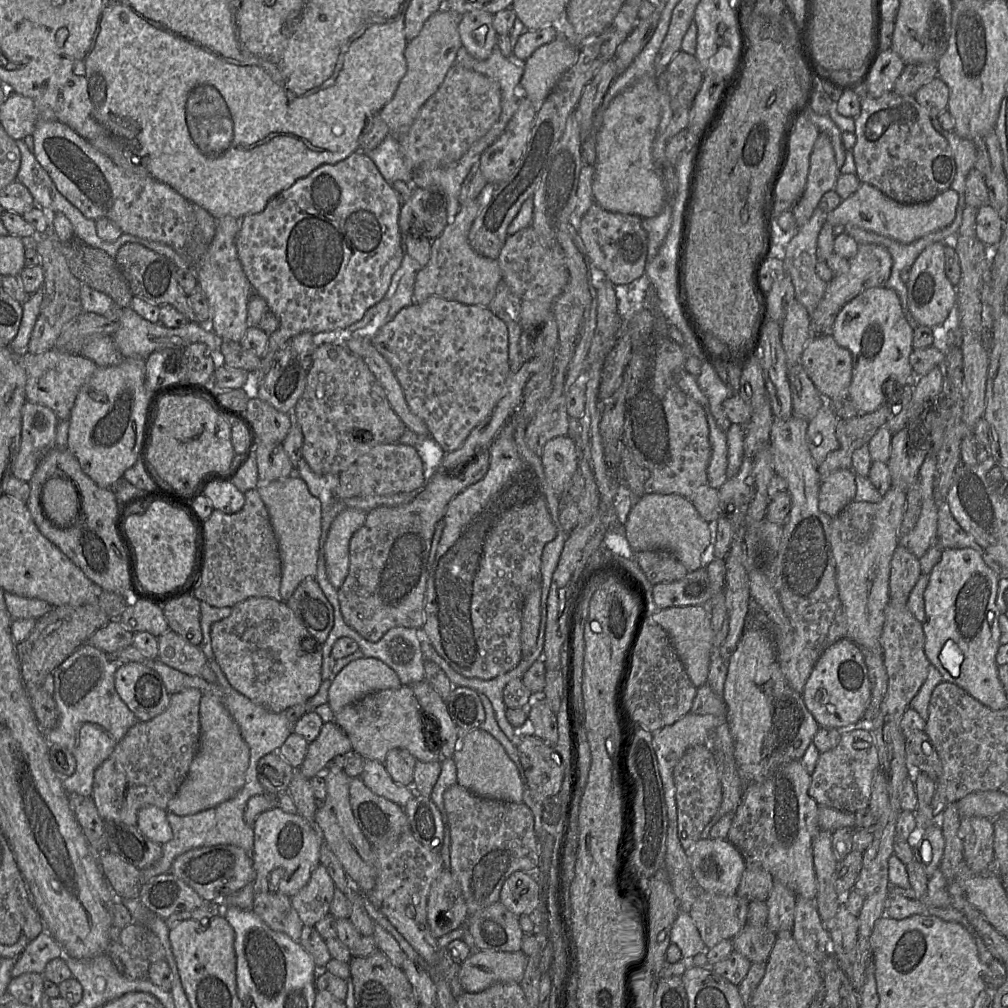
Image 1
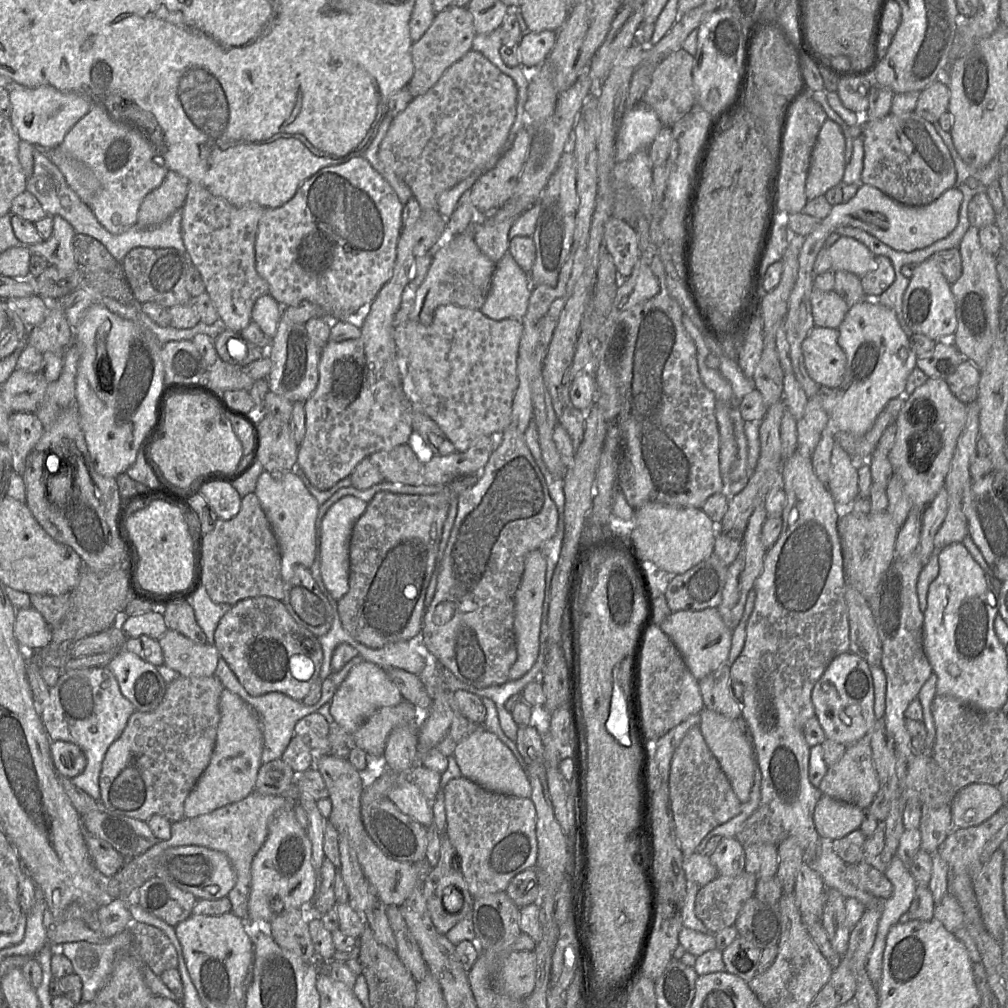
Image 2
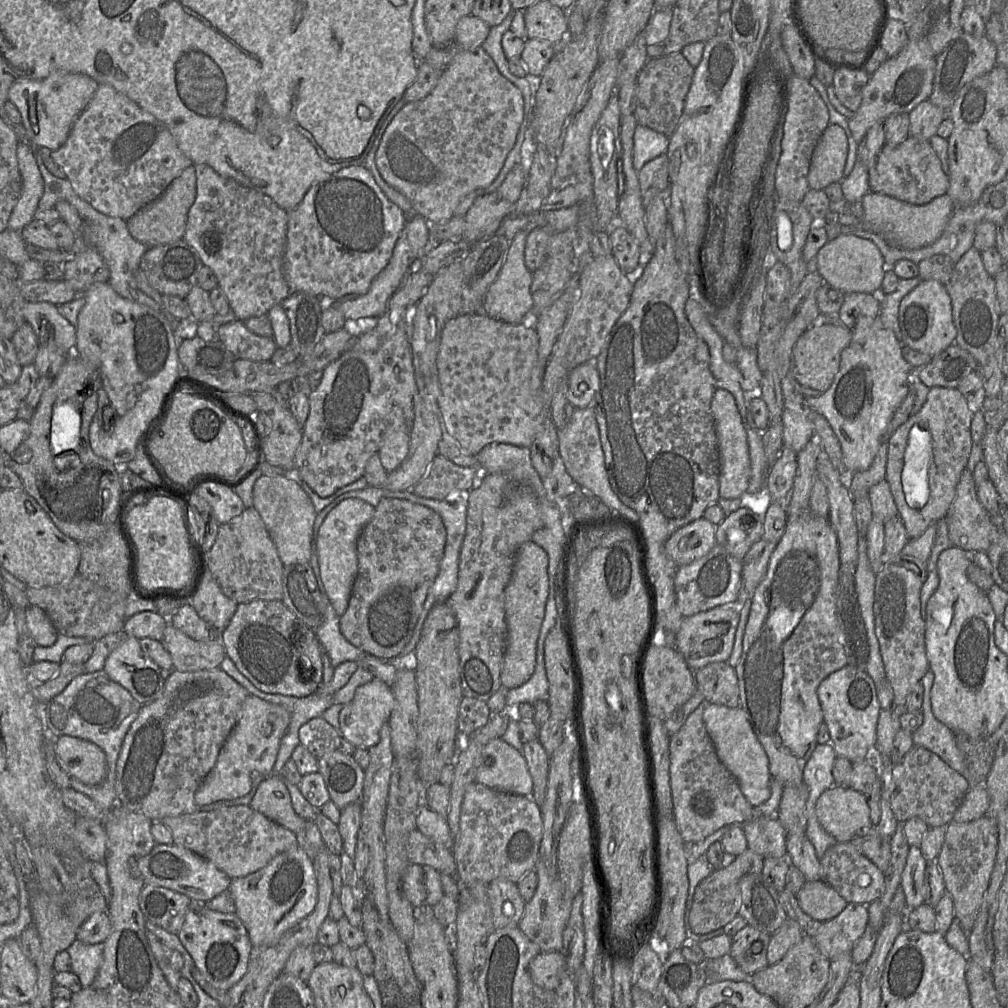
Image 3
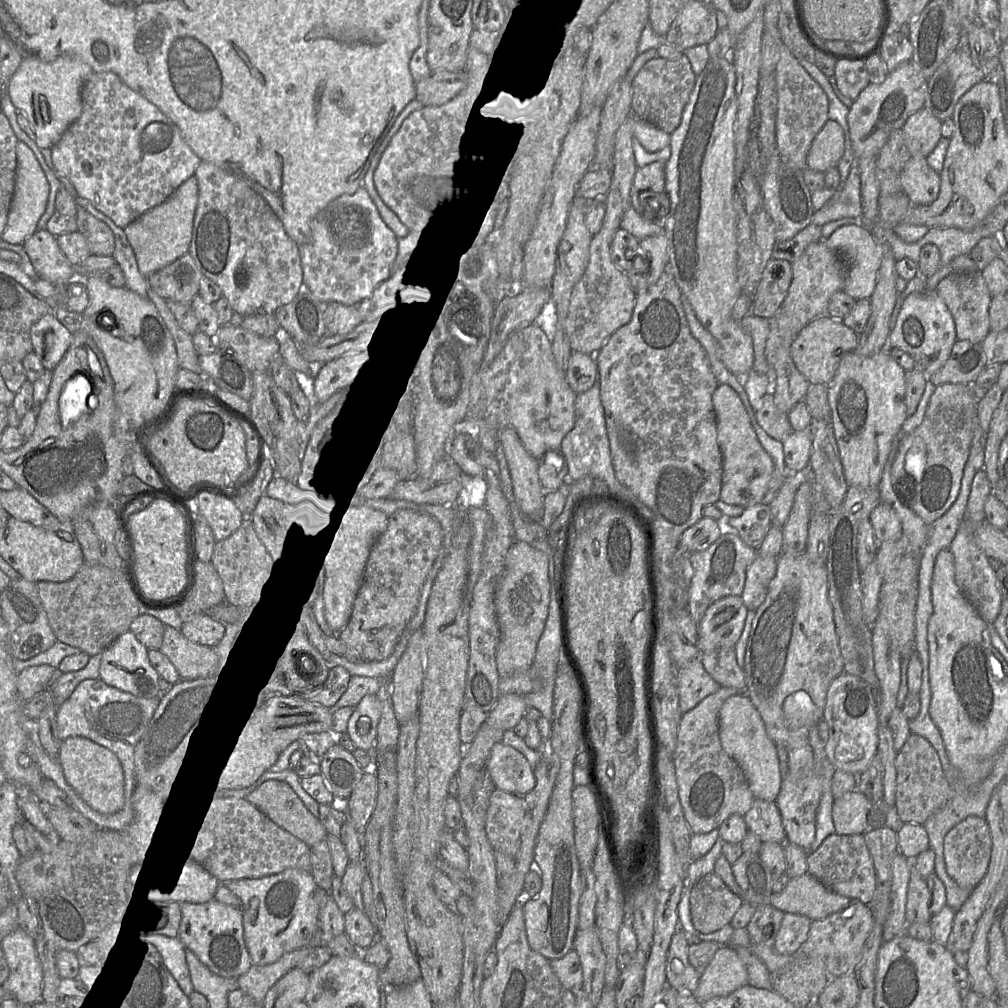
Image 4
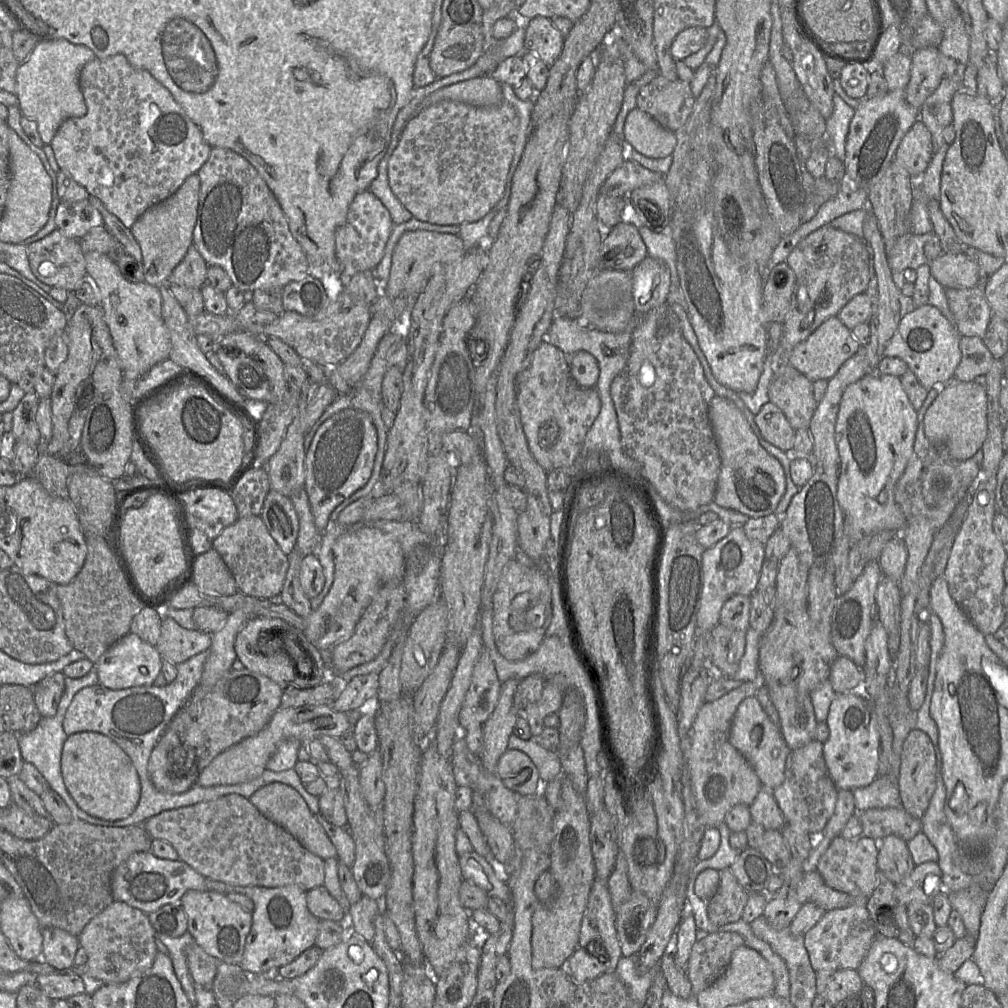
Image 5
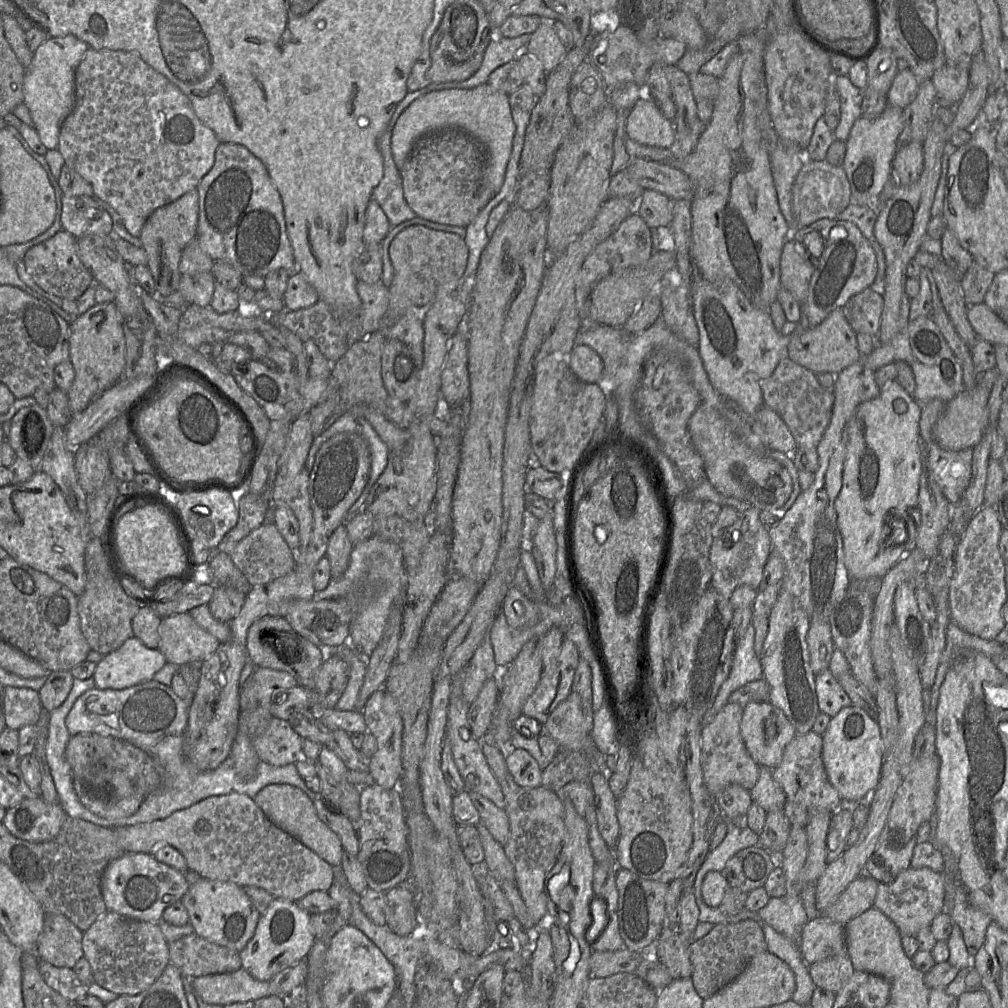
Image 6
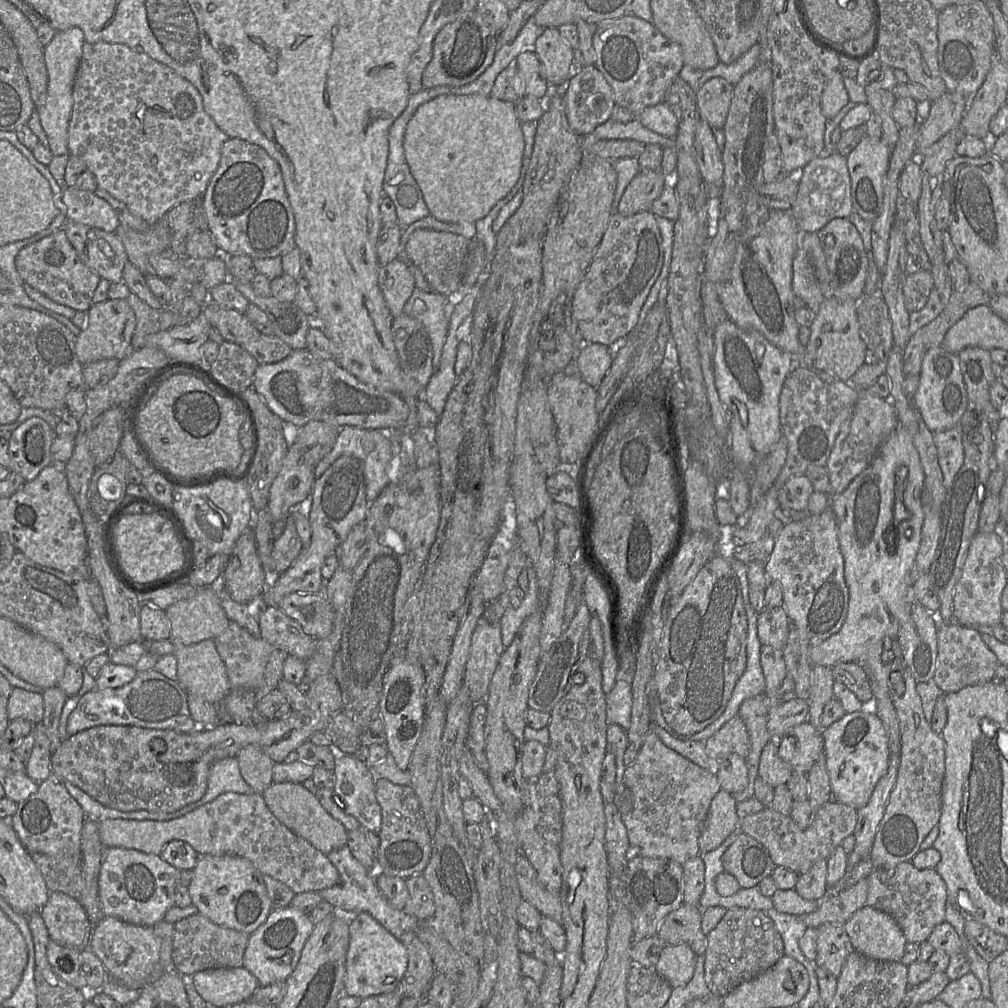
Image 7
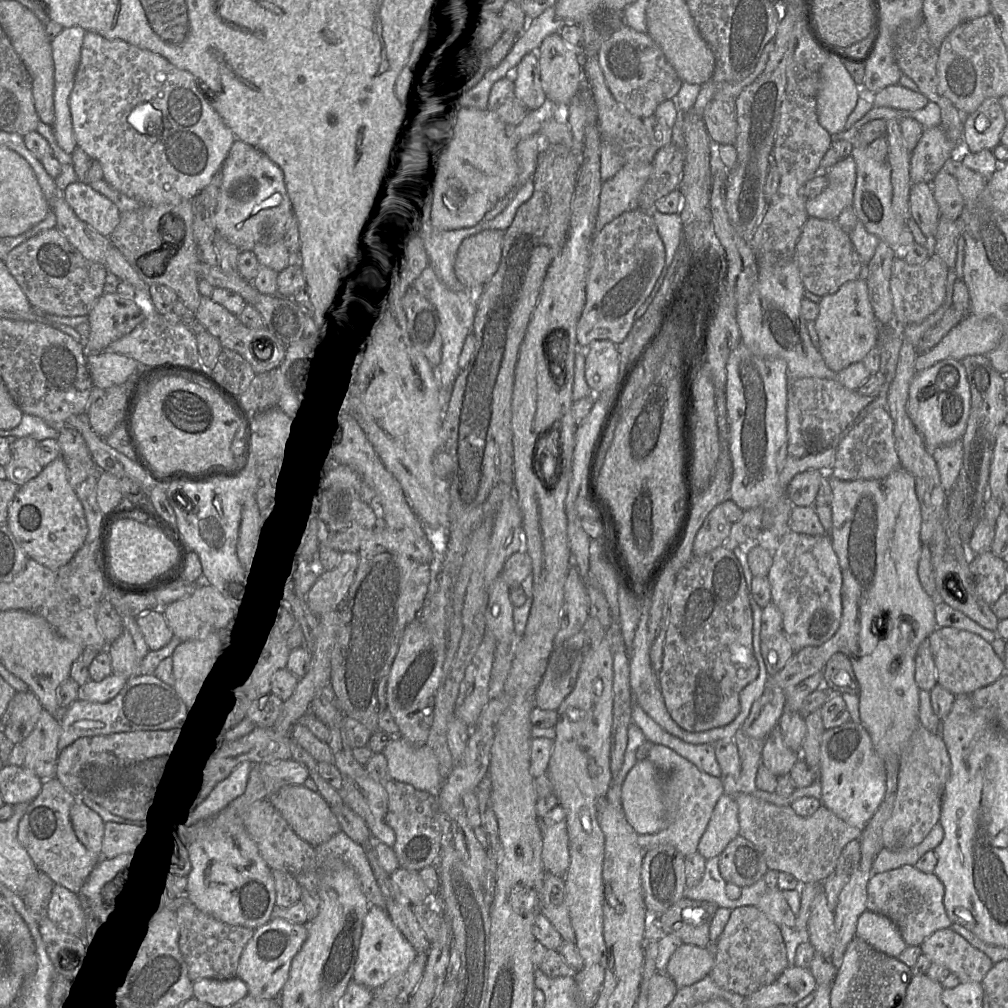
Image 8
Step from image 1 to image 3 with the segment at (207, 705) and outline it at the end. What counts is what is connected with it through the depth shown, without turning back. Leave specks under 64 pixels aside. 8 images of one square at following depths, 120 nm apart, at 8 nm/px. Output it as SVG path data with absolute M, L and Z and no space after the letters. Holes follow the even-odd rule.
M248 695L239 711L238 720L225 740L217 761L197 789L197 807L220 800L232 800L248 794L273 772L280 741L290 723L290 713L281 705Z

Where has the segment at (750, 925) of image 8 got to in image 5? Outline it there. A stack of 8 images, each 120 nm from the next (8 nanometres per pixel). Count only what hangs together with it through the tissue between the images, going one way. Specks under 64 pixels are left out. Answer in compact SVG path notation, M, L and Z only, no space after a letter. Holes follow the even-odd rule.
M736 932L708 933L702 940L695 941L687 963L687 975L693 995L705 990L722 976L730 963L732 953L741 946L744 946L744 939Z

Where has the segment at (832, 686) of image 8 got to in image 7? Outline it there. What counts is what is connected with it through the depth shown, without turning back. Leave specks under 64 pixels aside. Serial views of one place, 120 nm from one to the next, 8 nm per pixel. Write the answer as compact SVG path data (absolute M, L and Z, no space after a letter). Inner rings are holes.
M840 662L831 667L835 681L843 683L864 704L873 697L870 682L861 664Z

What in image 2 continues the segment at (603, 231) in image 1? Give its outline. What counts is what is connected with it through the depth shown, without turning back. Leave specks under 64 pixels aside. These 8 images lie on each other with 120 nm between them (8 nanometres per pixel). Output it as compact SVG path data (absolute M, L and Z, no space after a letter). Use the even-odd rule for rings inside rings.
M612 216L604 225L604 242L619 277L628 277L640 257L635 230L624 220Z

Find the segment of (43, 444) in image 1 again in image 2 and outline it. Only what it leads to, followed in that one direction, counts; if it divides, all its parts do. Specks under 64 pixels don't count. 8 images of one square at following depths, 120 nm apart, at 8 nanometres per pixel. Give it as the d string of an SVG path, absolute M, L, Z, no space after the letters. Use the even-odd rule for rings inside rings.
M30 412L11 414L9 418L8 444L12 455L12 469L23 475L26 459L45 432L39 418Z

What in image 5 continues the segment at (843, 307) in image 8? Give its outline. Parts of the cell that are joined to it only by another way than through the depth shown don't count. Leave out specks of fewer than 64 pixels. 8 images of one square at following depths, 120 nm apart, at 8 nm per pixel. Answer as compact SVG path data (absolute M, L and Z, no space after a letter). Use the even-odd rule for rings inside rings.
M837 316L821 323L807 338L799 342L789 356L789 364L809 380L830 380L840 366L851 358L860 348L859 342Z

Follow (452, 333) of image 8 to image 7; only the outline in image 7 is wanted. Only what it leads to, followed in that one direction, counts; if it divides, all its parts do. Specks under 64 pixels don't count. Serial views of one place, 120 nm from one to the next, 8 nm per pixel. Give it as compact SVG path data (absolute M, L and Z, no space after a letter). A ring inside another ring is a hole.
M415 287L403 307L402 313L420 321L427 330L433 346L434 369L439 367L450 317L455 306L456 304L449 304L447 296L425 292Z

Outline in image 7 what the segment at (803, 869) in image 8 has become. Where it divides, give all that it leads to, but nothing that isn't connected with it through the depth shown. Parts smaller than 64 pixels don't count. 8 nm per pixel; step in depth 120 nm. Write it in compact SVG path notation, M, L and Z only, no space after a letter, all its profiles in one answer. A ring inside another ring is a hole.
M831 800L815 813L812 824L800 829L789 815L783 815L769 807L739 820L741 831L761 843L769 852L773 863L797 874L808 871L817 861L831 856L843 840L854 833L857 823L857 809Z

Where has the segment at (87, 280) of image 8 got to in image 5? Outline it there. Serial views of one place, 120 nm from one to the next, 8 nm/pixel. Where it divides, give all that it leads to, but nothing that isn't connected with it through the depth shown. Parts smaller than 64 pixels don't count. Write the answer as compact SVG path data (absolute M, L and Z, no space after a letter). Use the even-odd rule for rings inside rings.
M55 229L44 238L27 246L30 268L37 279L46 285L74 292L87 278L84 253L79 240L72 239Z

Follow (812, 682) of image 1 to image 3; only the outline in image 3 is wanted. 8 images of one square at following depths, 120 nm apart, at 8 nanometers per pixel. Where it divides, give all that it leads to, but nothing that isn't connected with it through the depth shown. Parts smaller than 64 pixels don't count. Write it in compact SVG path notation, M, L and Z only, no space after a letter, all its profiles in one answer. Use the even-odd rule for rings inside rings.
M846 664L821 681L817 695L823 711L823 723L827 725L830 733L829 744L836 756L847 758L851 763L871 760L880 712L872 678L867 672Z

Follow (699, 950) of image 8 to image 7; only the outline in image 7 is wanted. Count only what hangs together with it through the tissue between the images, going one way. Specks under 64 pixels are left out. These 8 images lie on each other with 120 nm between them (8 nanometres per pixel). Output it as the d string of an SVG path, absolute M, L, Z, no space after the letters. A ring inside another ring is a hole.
M676 944L664 947L654 969L672 988L678 988L691 980L695 966L693 950L687 944Z

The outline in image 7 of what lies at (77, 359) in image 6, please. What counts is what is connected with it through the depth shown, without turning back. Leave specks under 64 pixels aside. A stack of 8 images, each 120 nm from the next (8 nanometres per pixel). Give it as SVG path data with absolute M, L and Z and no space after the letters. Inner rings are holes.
M106 299L92 304L87 311L87 322L75 339L76 355L82 365L100 359L124 358L131 350L131 339L136 326L135 314L126 299Z

